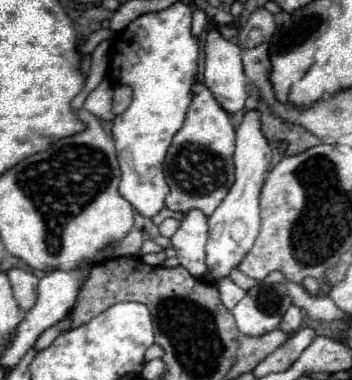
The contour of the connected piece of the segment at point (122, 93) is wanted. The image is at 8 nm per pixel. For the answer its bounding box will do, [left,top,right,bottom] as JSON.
[113,85,133,113]

